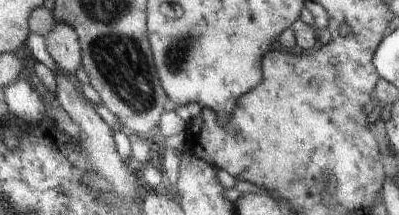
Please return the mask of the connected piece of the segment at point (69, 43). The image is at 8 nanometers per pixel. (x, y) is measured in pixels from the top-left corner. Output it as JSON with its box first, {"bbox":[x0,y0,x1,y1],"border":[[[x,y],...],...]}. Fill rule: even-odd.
{"bbox":[44,23,82,76],"border":[[[58,23],[44,38],[47,42],[47,51],[59,68],[76,76],[77,70],[82,68],[82,59],[81,43],[75,30],[64,23]]]}

